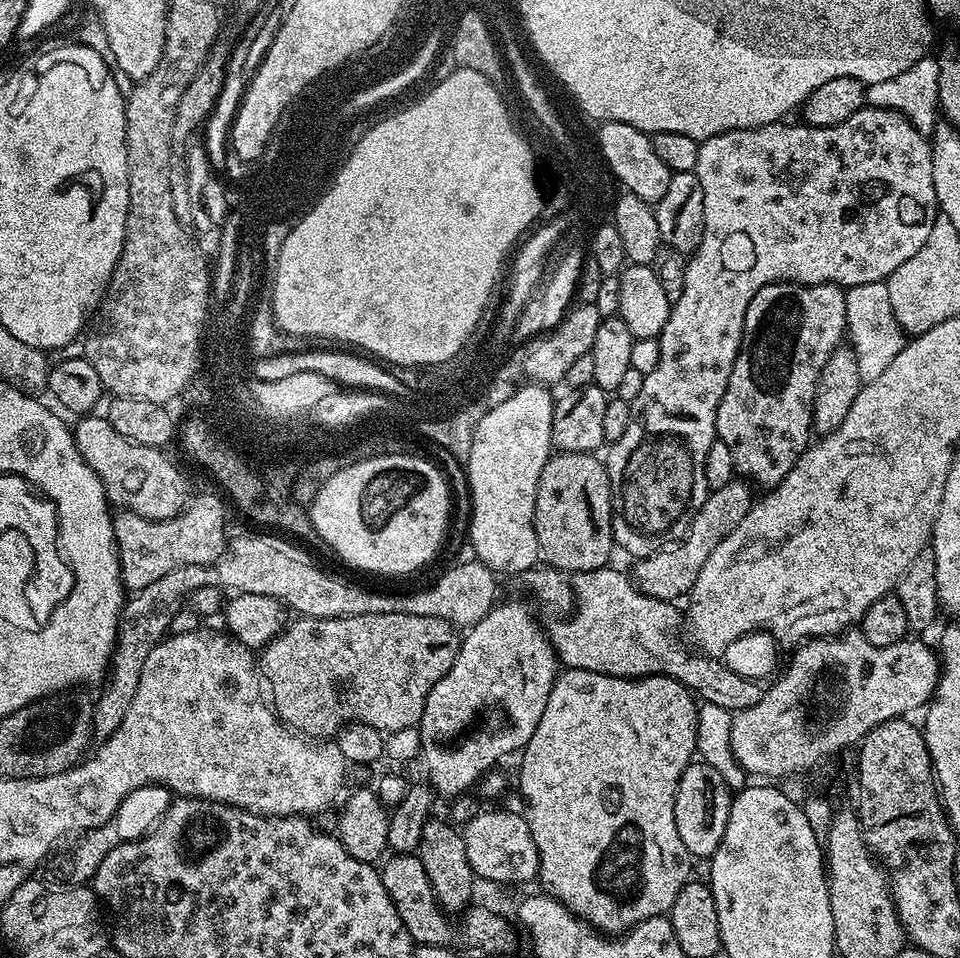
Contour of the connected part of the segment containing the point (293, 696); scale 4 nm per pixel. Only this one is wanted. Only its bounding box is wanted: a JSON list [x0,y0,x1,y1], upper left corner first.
[258,612,461,738]

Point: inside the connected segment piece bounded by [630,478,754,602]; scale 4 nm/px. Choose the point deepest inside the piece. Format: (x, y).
(671, 572)

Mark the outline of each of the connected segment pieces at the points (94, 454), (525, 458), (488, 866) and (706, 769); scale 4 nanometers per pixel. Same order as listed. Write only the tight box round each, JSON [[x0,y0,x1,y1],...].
[[72,415,190,520],[466,382,554,574],[462,810,540,884],[674,762,733,858]]

